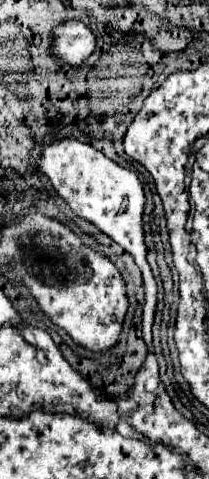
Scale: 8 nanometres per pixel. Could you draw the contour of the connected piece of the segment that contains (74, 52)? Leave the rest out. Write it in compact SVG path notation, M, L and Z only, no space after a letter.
M62 21L52 29L52 55L60 57L70 67L80 67L96 49L94 31L78 21Z

